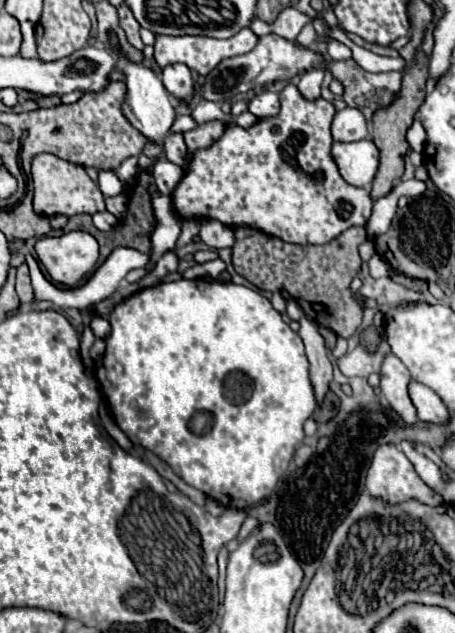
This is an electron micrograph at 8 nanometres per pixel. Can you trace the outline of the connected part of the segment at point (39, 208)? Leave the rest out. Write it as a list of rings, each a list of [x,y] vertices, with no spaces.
[[[41,153],[33,159],[31,165],[31,173],[33,173],[33,183],[35,183],[35,197],[33,197],[33,207],[35,213],[43,215],[43,177],[61,177],[51,185],[51,191],[45,195],[45,211],[47,215],[57,215],[63,213],[67,217],[79,215],[79,213],[97,213],[97,211],[105,211],[105,197],[99,191],[99,187],[89,179],[89,175],[85,173],[85,169],[81,165],[73,165],[69,161],[63,161],[55,155],[49,153]]]

